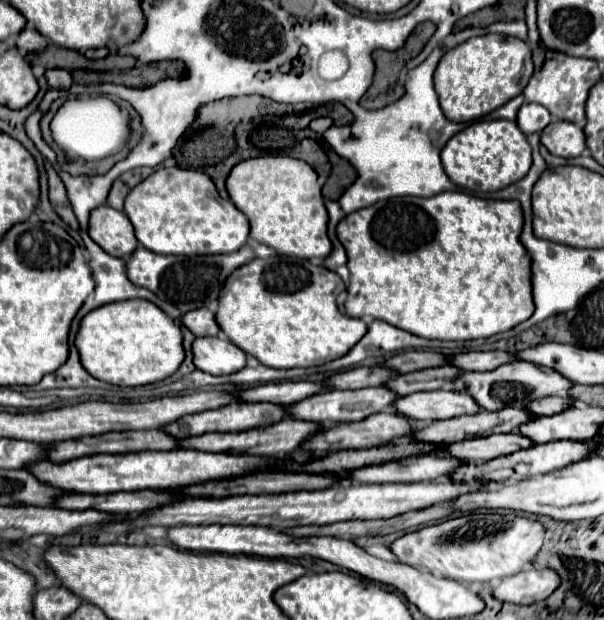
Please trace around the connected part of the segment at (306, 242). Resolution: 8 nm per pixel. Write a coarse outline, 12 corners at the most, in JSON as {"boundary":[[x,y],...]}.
{"boundary":[[288,155],[230,171],[252,239],[328,257],[318,175]]}

